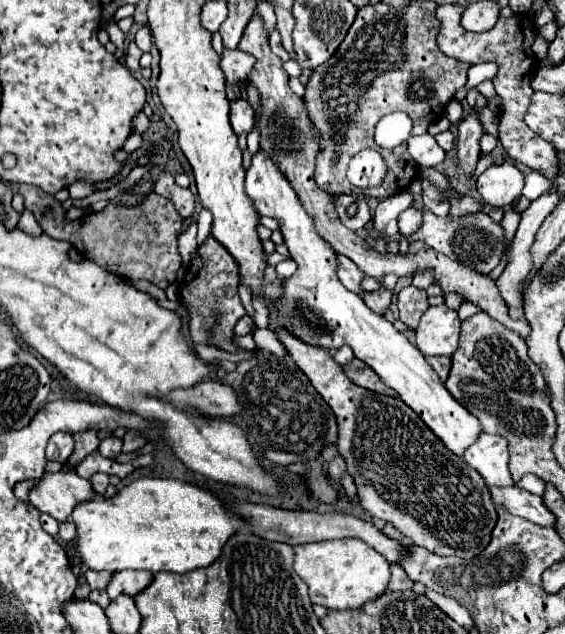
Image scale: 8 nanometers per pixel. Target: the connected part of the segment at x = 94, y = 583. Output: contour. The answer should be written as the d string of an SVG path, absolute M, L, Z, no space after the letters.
M90 569L86 571L86 581L90 589L106 589L110 577L112 577L110 571L90 571Z

